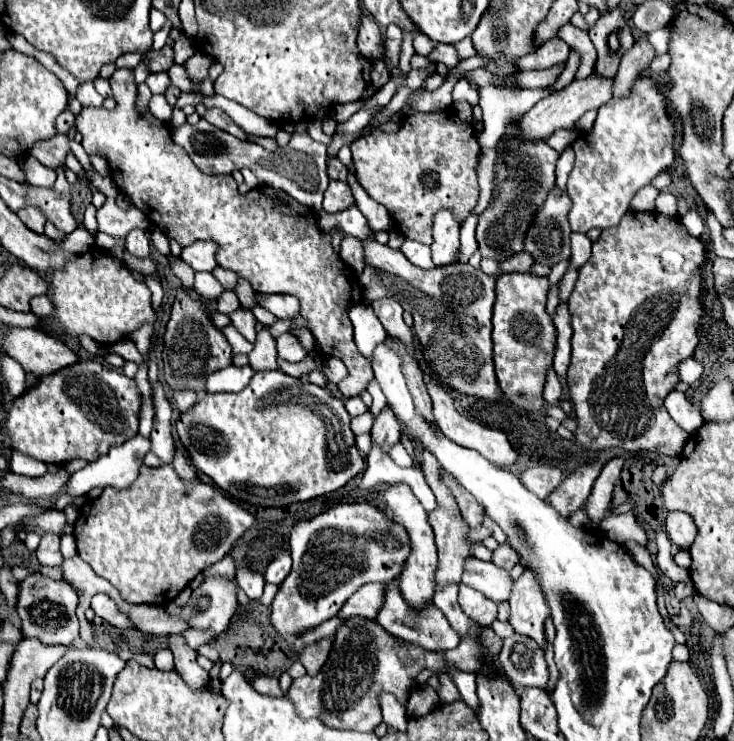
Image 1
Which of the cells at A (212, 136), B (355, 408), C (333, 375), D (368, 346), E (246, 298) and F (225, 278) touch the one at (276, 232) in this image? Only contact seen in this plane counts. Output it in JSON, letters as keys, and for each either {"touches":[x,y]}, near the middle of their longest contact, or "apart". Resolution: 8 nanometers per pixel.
{"A":{"touches":[192,160]},"B":{"touches":[353,395]},"C":{"touches":[342,363]},"D":{"touches":[356,344]},"E":{"touches":[249,282]},"F":{"touches":[228,269]}}

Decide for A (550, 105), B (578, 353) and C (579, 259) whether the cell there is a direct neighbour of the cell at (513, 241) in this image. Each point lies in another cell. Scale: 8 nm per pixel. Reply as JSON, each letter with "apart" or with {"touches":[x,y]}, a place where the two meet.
{"A":{"touches":[531,141]},"B":"apart","C":"apart"}

